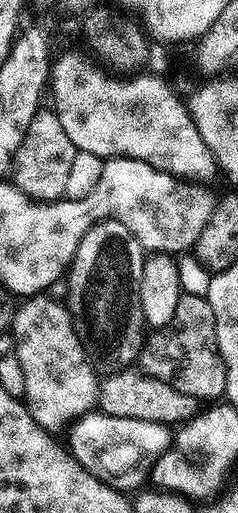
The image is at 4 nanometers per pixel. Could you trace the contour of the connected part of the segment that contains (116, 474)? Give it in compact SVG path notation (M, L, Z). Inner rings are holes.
M99 411L77 417L71 422L67 433L66 448L72 458L83 469L90 471L90 475L121 491L129 491L128 489L132 488L135 490L135 485L143 475L145 478L146 470L152 467L156 458L170 444L170 429L167 425L150 423L146 419L115 417Z

